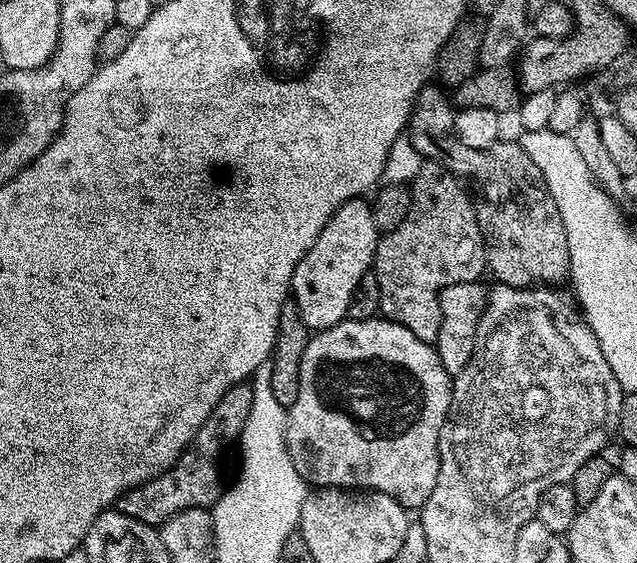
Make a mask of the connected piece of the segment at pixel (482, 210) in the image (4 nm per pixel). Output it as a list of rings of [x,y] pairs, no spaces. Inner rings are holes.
[[[439,85],[423,86],[416,98],[416,106],[408,118],[406,138],[421,154],[421,159],[437,162],[445,166],[451,174],[455,174],[461,183],[474,195],[476,203],[476,219],[484,237],[484,257],[487,269],[492,270],[495,281],[501,286],[512,286],[516,290],[535,288],[541,284],[560,284],[569,277],[570,244],[566,244],[566,224],[562,224],[562,216],[558,213],[558,204],[554,204],[554,196],[550,196],[550,188],[546,188],[546,180],[542,172],[538,172],[538,164],[526,156],[526,152],[515,141],[491,146],[489,150],[470,148],[462,144],[455,134],[456,110],[449,95]]]

